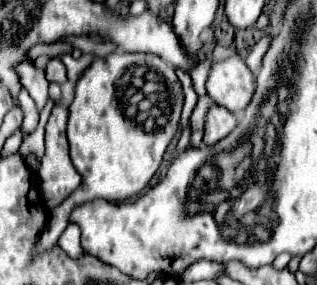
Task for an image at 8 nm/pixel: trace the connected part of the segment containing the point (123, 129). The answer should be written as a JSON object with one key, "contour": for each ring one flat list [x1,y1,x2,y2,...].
{"contour":[[116,52,106,58,96,58,78,78,74,102,70,104,68,116,68,142,72,162,80,172,80,176,84,178,84,184,76,192,72,192,58,208,52,210,52,218,48,220,36,246,38,252,52,250,52,246,56,246,58,236,66,228,68,214,76,204,84,204,96,198,124,201,140,194,156,174,164,150,172,138,172,114,168,116,166,126,154,128,152,132,144,132,144,128,128,120,116,100,116,80,124,74,124,70,130,68,132,64,144,64,150,60,152,56]]}

